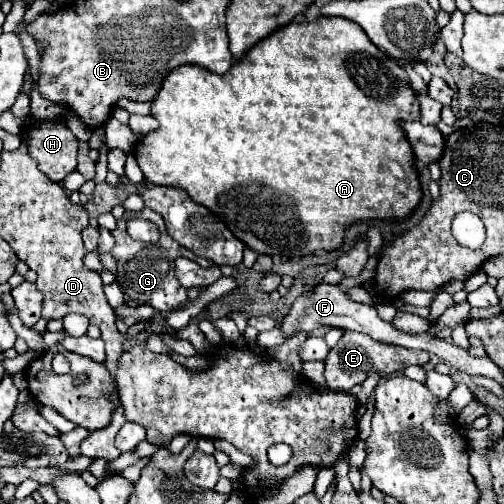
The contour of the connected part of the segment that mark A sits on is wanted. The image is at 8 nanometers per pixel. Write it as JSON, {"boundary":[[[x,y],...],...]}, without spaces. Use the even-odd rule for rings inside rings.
{"boundary":[[[316,18],[312,22],[290,22],[288,26],[276,30],[268,38],[260,40],[242,62],[236,62],[228,74],[212,74],[200,66],[180,66],[170,72],[158,92],[158,98],[152,102],[152,116],[160,122],[160,128],[152,134],[146,134],[134,148],[134,156],[144,172],[144,178],[156,186],[174,186],[182,188],[212,210],[226,226],[232,230],[236,238],[240,238],[248,248],[258,254],[278,254],[286,258],[304,258],[316,254],[318,250],[338,250],[344,242],[344,232],[352,224],[370,222],[370,220],[406,220],[418,208],[422,200],[422,186],[418,180],[418,170],[412,162],[412,146],[404,138],[404,130],[400,122],[420,120],[420,104],[418,94],[412,90],[408,74],[400,68],[388,54],[372,46],[370,38],[356,26],[344,18]]]}

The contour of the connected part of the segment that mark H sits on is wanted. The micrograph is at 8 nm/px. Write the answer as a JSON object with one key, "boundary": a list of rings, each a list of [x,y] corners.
{"boundary":[[[36,120],[36,124],[30,126],[28,152],[38,162],[40,170],[44,174],[48,174],[48,178],[52,178],[54,182],[62,182],[64,176],[68,176],[70,172],[76,170],[76,148],[78,148],[76,136],[64,124],[60,124],[60,122]]]}

